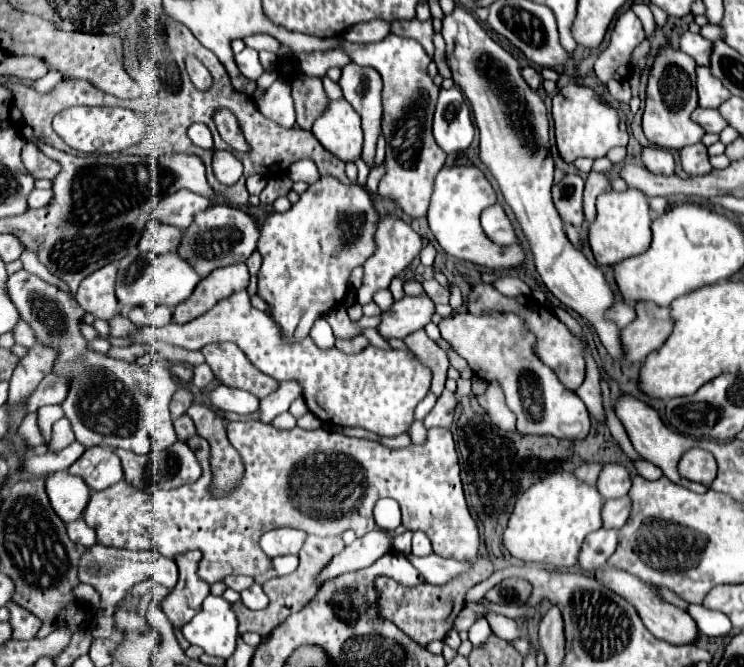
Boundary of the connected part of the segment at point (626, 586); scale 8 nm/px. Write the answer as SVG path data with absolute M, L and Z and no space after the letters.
M605 566L605 568L603 568L603 574L601 574L601 580L603 580L613 592L617 592L619 596L623 596L627 602L631 602L631 604L637 608L637 612L639 612L643 624L645 624L645 626L649 628L649 632L655 634L657 638L667 640L667 642L677 644L677 646L697 642L697 638L699 638L699 628L697 628L695 620L693 620L685 610L681 610L681 608L677 608L677 606L665 602L649 584L645 584L645 582L639 580L637 576L631 576L631 574L627 574L627 572L623 572L623 570Z

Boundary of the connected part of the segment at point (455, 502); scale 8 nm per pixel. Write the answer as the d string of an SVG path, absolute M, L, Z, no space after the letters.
M239 420L227 424L227 438L233 448L241 454L245 464L245 476L239 488L227 498L211 498L211 470L209 470L209 442L201 436L191 436L187 444L199 458L203 474L197 482L175 488L175 490L157 490L151 500L141 490L131 488L127 482L117 482L101 492L93 492L83 520L97 532L97 542L113 548L127 550L159 550L163 556L173 558L189 550L201 550L203 558L199 560L199 578L207 584L215 584L231 574L257 576L271 570L271 558L259 550L259 538L273 528L293 526L307 530L307 512L319 512L317 524L323 524L323 508L349 508L345 516L345 528L353 528L357 538L365 536L375 528L373 506L379 498L393 498L399 502L403 514L403 526L407 530L421 530L429 536L433 552L441 558L455 560L475 560L479 550L479 530L475 520L467 510L463 496L463 485L459 476L459 458L455 452L453 436L447 428L427 430L427 440L423 444L409 444L401 450L391 450L379 442L367 438L351 438L345 434L327 432L323 428L303 430L299 426L291 430L277 430L271 424L257 420Z

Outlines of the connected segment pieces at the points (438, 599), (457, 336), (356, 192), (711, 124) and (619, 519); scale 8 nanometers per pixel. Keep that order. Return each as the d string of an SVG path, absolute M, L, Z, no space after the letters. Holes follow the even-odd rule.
M477 558L471 564L471 570L467 574L447 582L445 586L423 584L417 588L405 588L391 578L377 578L377 592L379 592L377 604L379 604L379 608L385 604L381 610L383 616L387 620L391 620L397 628L401 628L413 642L417 642L419 646L427 646L433 640L445 638L445 634L453 628L456 616L465 605L467 590L473 588L475 584L487 580L491 574L493 574L493 564L487 558ZM379 600L383 600L383 604Z
M459 312L449 318L443 318L439 322L441 336L453 344L453 348L467 360L469 368L475 376L483 380L497 380L505 392L507 406L517 416L517 432L519 434L537 434L537 436L555 436L561 440L583 440L589 434L589 414L585 404L565 386L561 386L555 372L549 370L549 366L543 366L543 362L535 356L533 344L535 338L529 334L515 314L483 314L475 316L471 312Z
M319 178L287 212L273 212L261 226L257 250L263 256L259 270L259 296L269 306L269 316L279 324L287 342L301 342L309 336L313 322L327 310L339 306L349 288L349 274L375 252L375 230L379 214L371 196L359 184L343 184L337 178Z
M695 108L695 112L691 114L691 120L695 120L705 132L713 132L719 134L727 122L721 118L721 114L717 110L707 110L707 108Z
M629 496L617 498L617 500L607 500L603 504L601 510L601 518L603 518L603 528L611 530L611 528L621 528L631 512L631 500Z

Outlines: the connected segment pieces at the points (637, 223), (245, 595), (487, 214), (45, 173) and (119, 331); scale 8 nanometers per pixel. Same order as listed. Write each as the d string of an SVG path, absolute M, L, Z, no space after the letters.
M635 188L625 192L605 192L597 198L597 216L595 222L589 224L589 246L597 264L613 266L625 258L643 254L651 244L651 216L647 196Z
M254 583L249 592L241 592L241 602L249 608L249 610L261 610L269 604L267 596L260 584Z
M493 204L493 206L483 210L483 214L481 214L481 226L483 226L485 234L495 244L515 244L517 242L515 228L513 228L513 224L511 224L511 220L505 214L501 204Z
M35 144L23 146L23 164L29 170L33 178L55 178L59 174L59 164L51 158L47 158L41 150L37 150Z
M115 316L115 318L107 320L107 322L109 322L109 334L115 336L115 338L125 336L129 330L137 330L135 324L131 324L125 316Z

